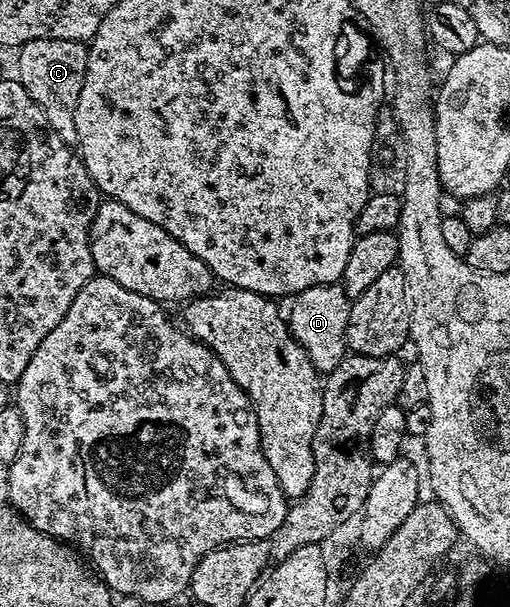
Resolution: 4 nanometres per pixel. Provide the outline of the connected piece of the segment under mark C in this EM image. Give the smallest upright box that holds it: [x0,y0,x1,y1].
[17,39,88,147]

